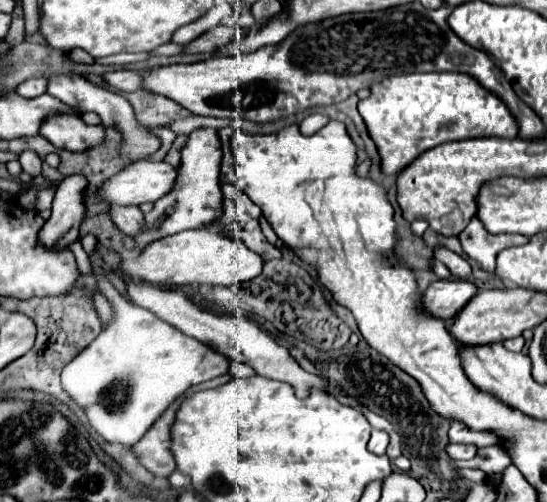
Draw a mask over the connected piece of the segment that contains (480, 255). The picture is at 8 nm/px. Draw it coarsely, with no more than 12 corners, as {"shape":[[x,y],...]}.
{"shape":[[473,219],[461,233],[463,253],[483,271],[495,271],[495,255],[525,245],[527,237],[491,235]]}

